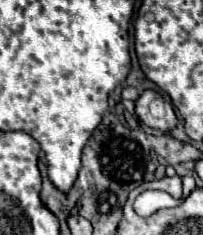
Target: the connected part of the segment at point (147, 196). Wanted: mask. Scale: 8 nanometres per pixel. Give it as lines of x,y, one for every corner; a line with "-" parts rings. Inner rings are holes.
145,191
135,199
135,213
141,217
149,217
159,209
175,207
175,199
165,191

